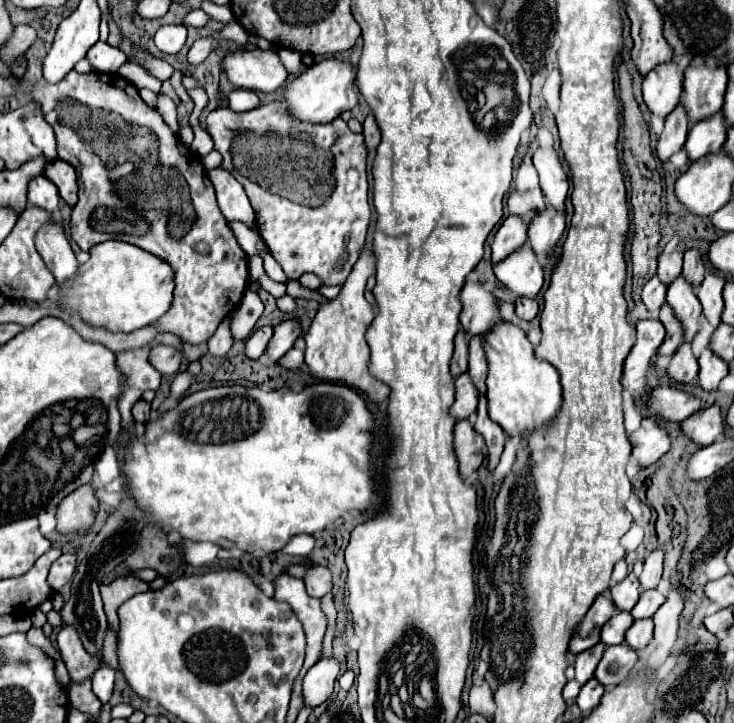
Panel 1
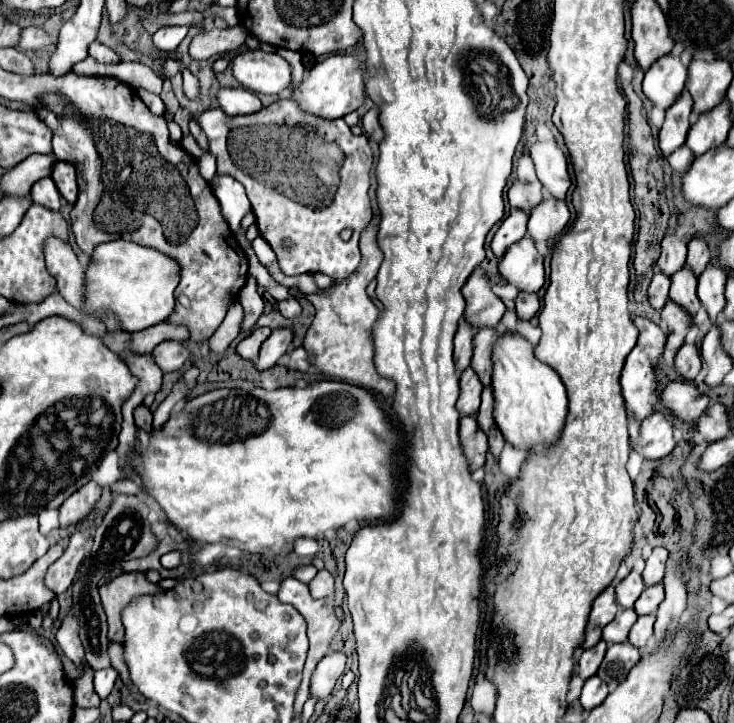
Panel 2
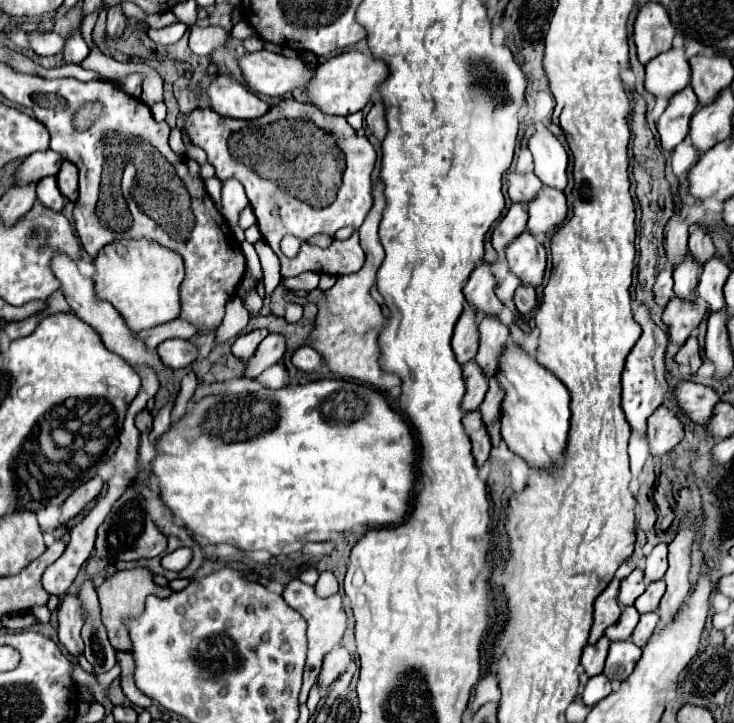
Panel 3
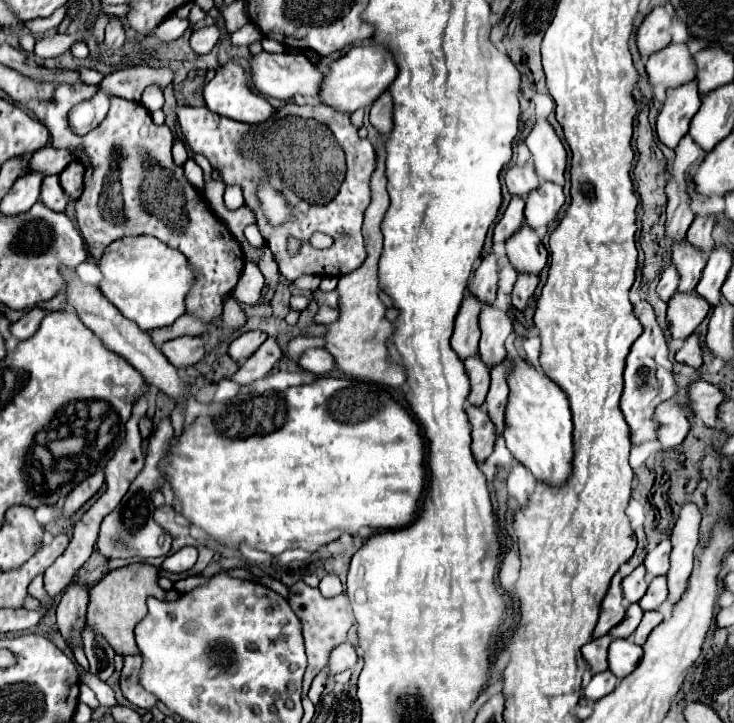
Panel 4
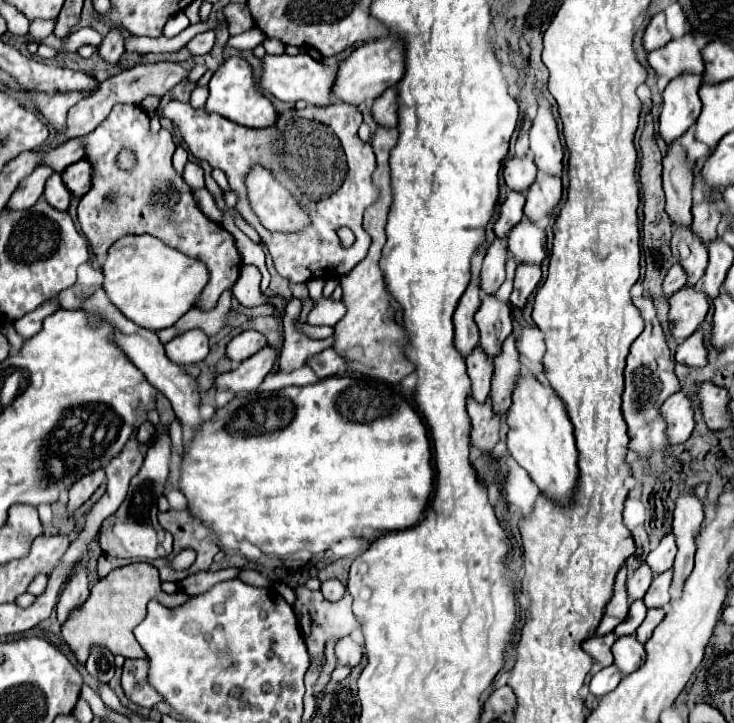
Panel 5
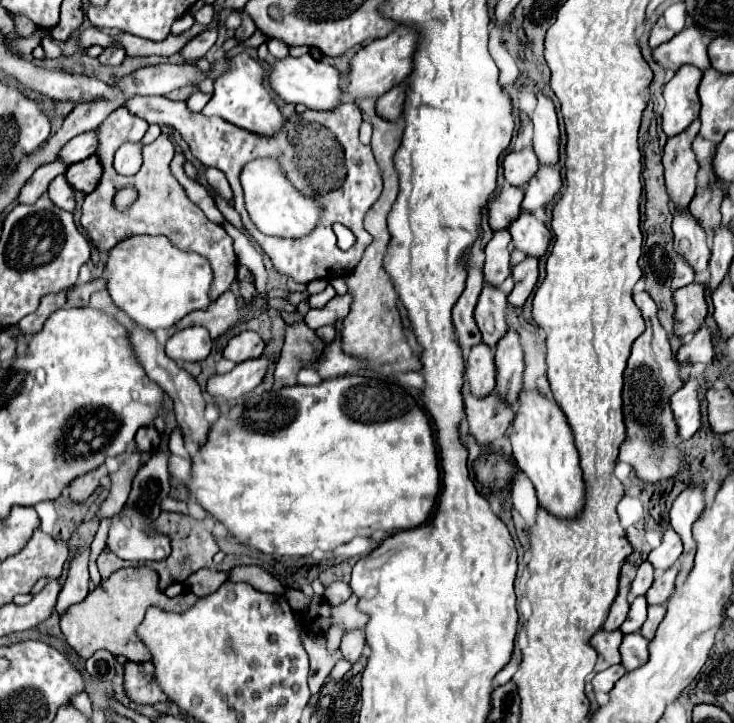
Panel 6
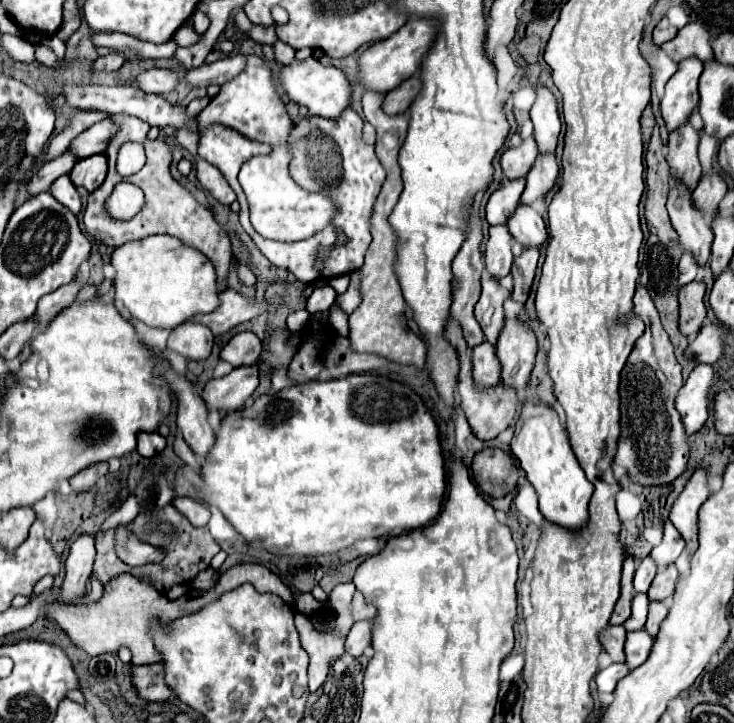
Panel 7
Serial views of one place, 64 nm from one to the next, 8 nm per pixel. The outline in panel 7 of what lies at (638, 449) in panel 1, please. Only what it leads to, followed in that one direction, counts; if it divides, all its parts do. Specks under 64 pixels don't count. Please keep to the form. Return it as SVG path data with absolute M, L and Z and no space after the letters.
M698 364L676 396L676 410L680 412L686 436L698 432L708 418L712 378L714 368L708 364Z

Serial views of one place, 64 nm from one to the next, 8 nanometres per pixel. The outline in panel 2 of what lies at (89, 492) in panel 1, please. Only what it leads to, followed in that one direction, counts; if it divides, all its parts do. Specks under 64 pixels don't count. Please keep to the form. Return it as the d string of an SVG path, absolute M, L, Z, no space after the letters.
M88 482L80 490L76 490L70 498L66 498L64 504L60 506L60 528L68 528L72 524L82 522L96 506L100 492L102 488L96 482Z

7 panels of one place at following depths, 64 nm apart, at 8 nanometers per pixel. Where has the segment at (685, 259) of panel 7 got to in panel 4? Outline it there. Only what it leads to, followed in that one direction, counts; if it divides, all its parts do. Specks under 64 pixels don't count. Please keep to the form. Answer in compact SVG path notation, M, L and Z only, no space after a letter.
M666 268L660 276L660 282L656 286L656 292L660 296L660 300L668 302L672 298L672 294L676 292L676 268Z

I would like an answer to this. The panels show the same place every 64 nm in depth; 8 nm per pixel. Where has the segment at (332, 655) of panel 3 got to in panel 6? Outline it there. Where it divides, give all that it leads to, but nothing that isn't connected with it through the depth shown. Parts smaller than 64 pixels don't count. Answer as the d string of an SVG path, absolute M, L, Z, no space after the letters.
M362 630L346 632L346 634L342 636L342 642L340 642L340 652L342 652L342 658L354 664L354 662L362 656L364 644L366 644L366 640L364 640L364 632L362 632Z

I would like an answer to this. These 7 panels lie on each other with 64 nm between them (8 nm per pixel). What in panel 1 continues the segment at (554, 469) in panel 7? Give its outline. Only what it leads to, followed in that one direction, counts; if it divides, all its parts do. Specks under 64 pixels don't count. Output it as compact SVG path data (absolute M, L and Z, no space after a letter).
M498 318L484 332L482 346L490 368L486 378L490 418L498 422L508 436L522 436L540 424L548 424L562 404L560 378L552 364L542 364L540 360L536 360L534 348L528 342L524 330L520 330L512 322Z

